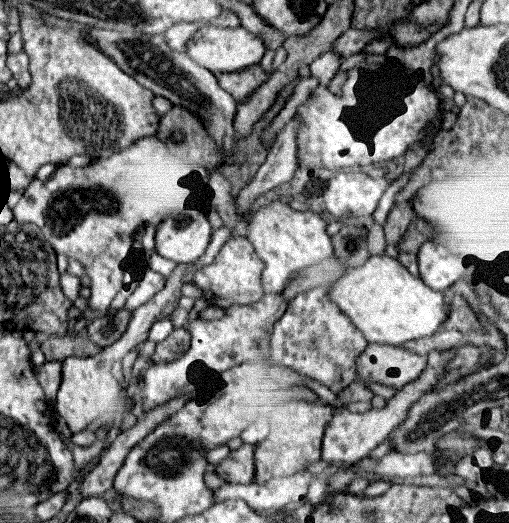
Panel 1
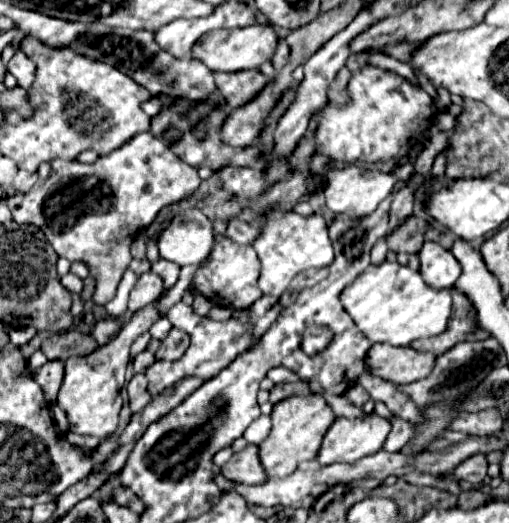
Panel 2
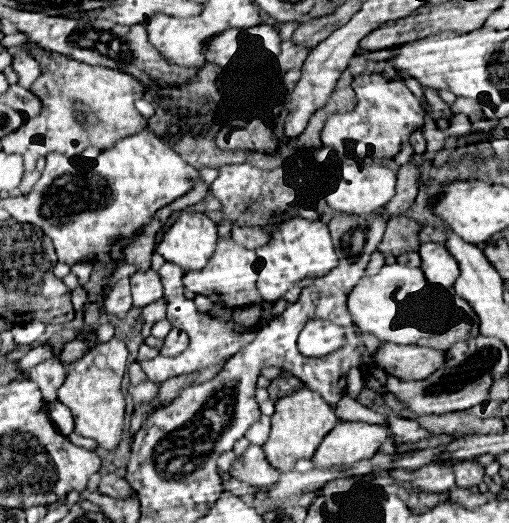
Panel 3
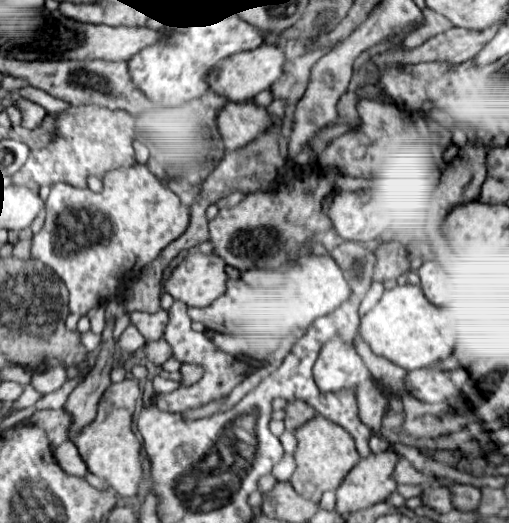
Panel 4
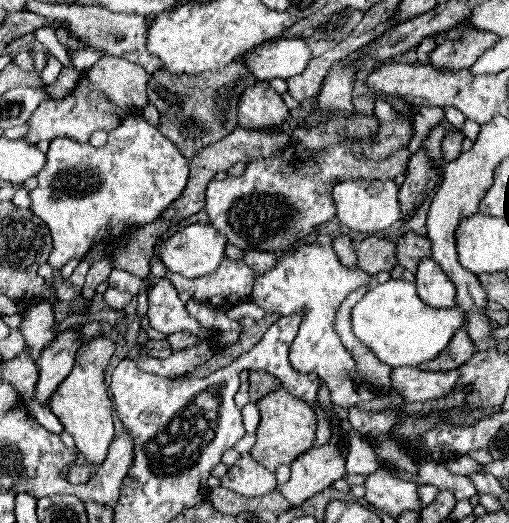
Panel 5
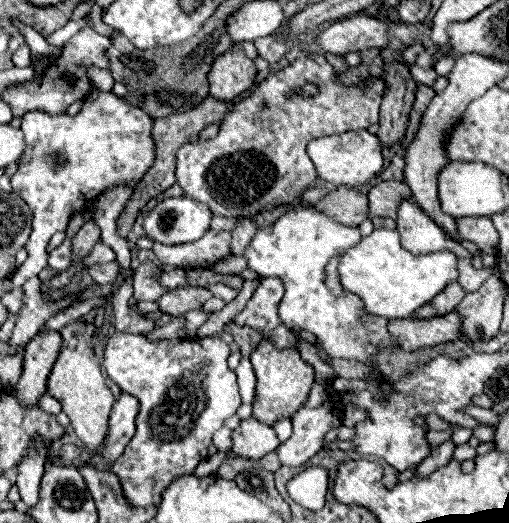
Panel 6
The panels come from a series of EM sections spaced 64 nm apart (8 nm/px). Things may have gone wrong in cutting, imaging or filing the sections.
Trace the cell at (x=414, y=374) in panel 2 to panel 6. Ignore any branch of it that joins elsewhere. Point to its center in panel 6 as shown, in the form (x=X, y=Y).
(x=412, y=336)

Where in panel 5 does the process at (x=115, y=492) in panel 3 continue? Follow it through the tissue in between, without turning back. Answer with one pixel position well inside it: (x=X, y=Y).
(x=81, y=475)

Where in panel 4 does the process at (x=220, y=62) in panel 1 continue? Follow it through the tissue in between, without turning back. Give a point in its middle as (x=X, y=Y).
(x=242, y=76)

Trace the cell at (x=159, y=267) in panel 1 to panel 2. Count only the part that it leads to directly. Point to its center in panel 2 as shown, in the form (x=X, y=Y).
(x=168, y=270)

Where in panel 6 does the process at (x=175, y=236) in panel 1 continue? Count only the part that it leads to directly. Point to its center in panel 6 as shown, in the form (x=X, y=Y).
(x=176, y=220)

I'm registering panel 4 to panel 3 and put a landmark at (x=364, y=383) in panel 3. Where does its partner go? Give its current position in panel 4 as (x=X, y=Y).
(x=382, y=412)

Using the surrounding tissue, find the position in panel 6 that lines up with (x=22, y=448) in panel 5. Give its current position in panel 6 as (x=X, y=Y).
(x=20, y=430)

